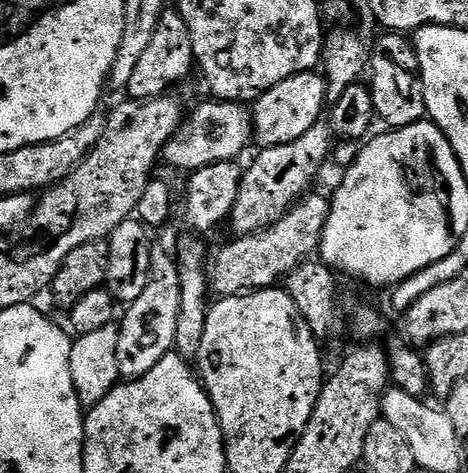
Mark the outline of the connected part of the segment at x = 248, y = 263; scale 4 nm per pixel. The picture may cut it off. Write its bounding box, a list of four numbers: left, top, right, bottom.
[206,195,330,297]

